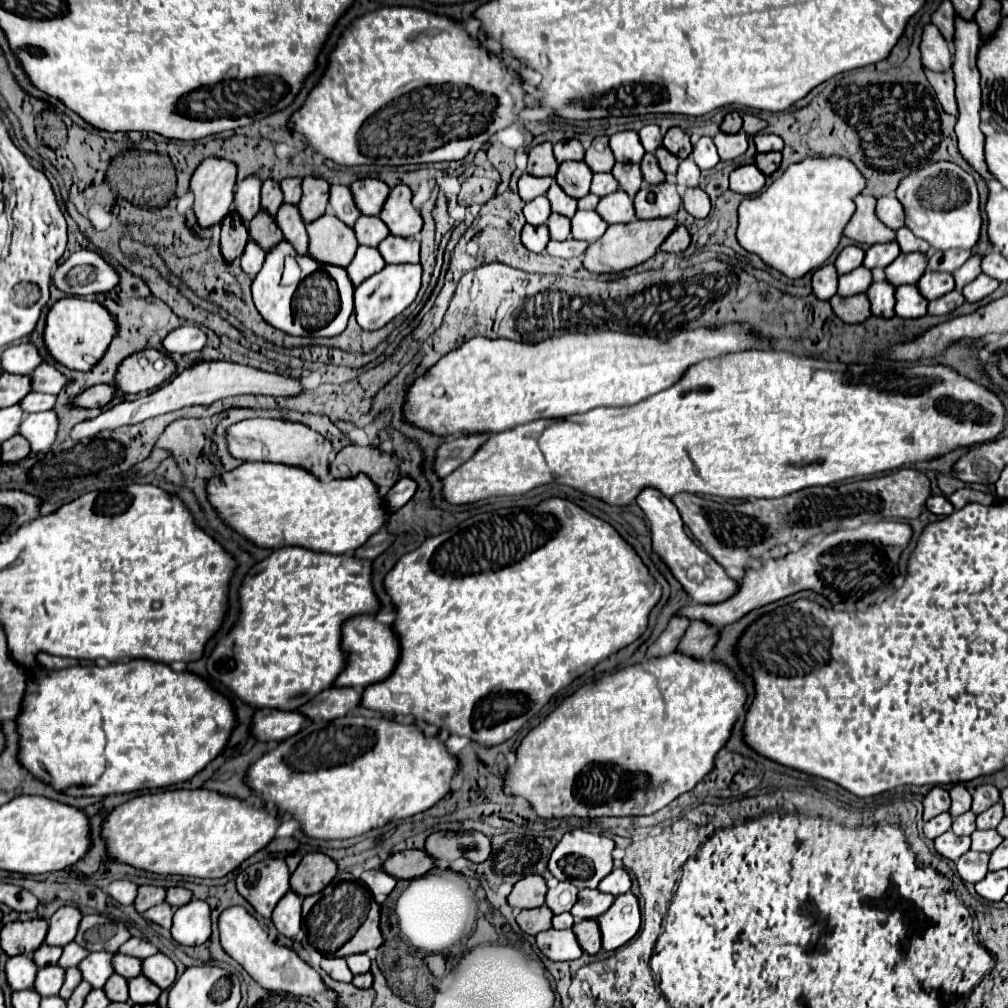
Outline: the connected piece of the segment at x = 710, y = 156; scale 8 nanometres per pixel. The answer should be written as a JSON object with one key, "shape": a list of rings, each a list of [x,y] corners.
{"shape":[[[699,138],[695,144],[693,144],[693,152],[691,152],[691,158],[695,160],[695,164],[701,168],[701,170],[709,170],[713,168],[717,162],[719,162],[719,156],[717,156],[717,148],[713,144],[711,138]]]}

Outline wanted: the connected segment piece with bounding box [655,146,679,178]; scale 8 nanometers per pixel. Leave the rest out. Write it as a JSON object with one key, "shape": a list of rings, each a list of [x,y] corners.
{"shape":[[[663,146],[657,148],[655,152],[657,160],[659,160],[659,168],[667,174],[667,178],[673,178],[677,174],[677,166],[679,166],[679,158],[671,156],[671,152],[667,152]]]}

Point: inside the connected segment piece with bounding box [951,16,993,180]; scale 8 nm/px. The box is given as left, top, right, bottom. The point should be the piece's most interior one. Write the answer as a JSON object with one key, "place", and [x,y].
{"place":[966,41]}

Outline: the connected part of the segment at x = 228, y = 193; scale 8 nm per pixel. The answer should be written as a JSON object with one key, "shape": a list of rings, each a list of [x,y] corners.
{"shape":[[[207,158],[195,170],[189,182],[189,190],[195,196],[193,212],[201,228],[215,226],[231,212],[235,180],[237,168],[227,160]]]}

